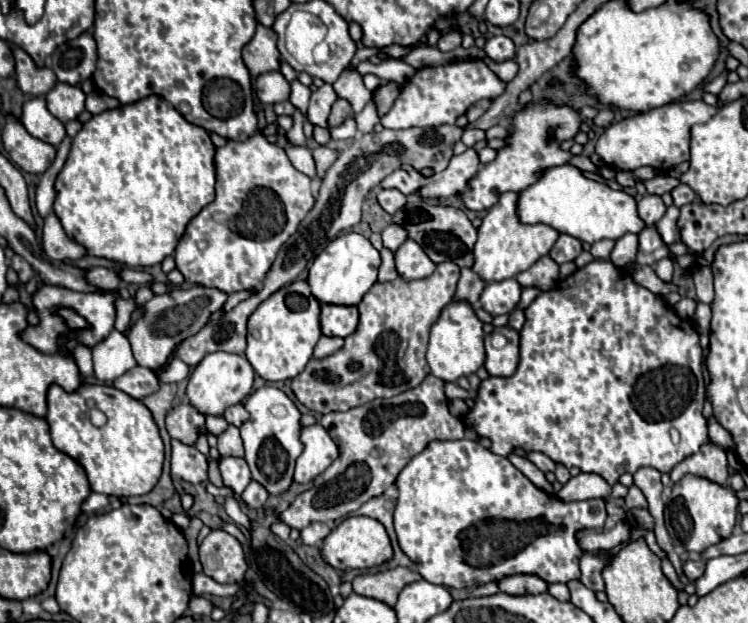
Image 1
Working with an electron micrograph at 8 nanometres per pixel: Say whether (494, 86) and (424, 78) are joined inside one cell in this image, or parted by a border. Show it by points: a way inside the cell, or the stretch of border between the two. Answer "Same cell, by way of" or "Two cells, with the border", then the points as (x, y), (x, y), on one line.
Same cell, by way of (439, 92)

